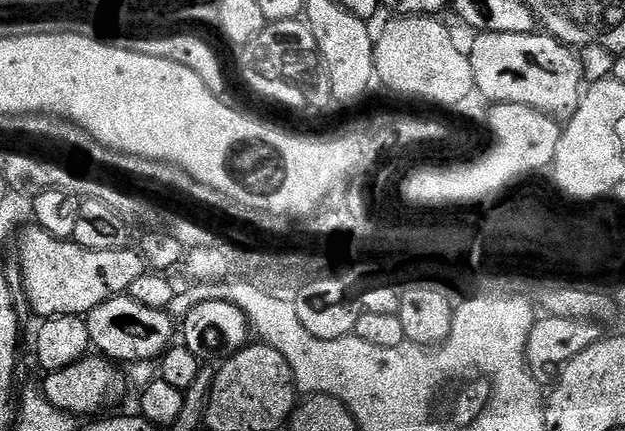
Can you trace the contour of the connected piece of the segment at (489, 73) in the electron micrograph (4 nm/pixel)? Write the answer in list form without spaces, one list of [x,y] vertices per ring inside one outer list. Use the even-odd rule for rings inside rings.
[[[521,33],[476,34],[469,46],[469,58],[478,94],[483,94],[492,104],[516,103],[531,106],[535,111],[543,111],[547,116],[570,117],[579,107],[580,98],[585,90],[583,83],[583,63],[576,52],[567,44],[559,42],[546,33],[522,35]]]

